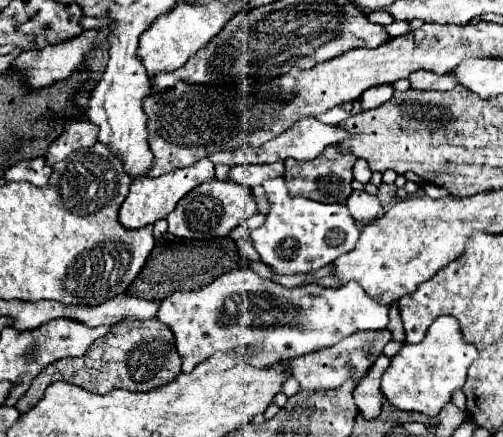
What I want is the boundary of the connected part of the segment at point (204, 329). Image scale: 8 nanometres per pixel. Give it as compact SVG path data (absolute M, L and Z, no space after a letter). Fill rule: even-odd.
M247 268L223 274L217 282L197 292L171 294L161 302L157 318L173 330L177 352L183 360L183 372L191 372L215 352L229 354L237 348L271 358L271 364L283 358L289 360L311 354L359 330L383 330L389 322L387 310L389 306L375 302L357 282L347 282L339 288L319 284L285 288L263 280Z

